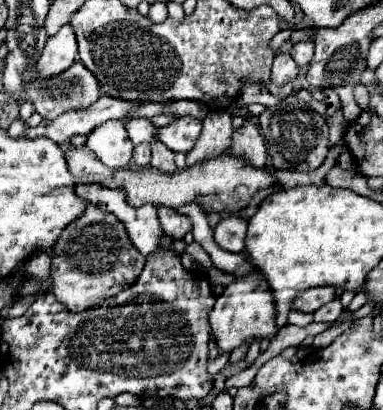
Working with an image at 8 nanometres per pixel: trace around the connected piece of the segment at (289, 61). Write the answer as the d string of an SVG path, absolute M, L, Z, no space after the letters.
M278 53L278 55L274 57L274 63L272 63L270 83L274 83L274 85L284 85L284 83L290 83L292 79L296 79L296 75L298 75L298 65L296 65L296 61L294 61L290 55Z

